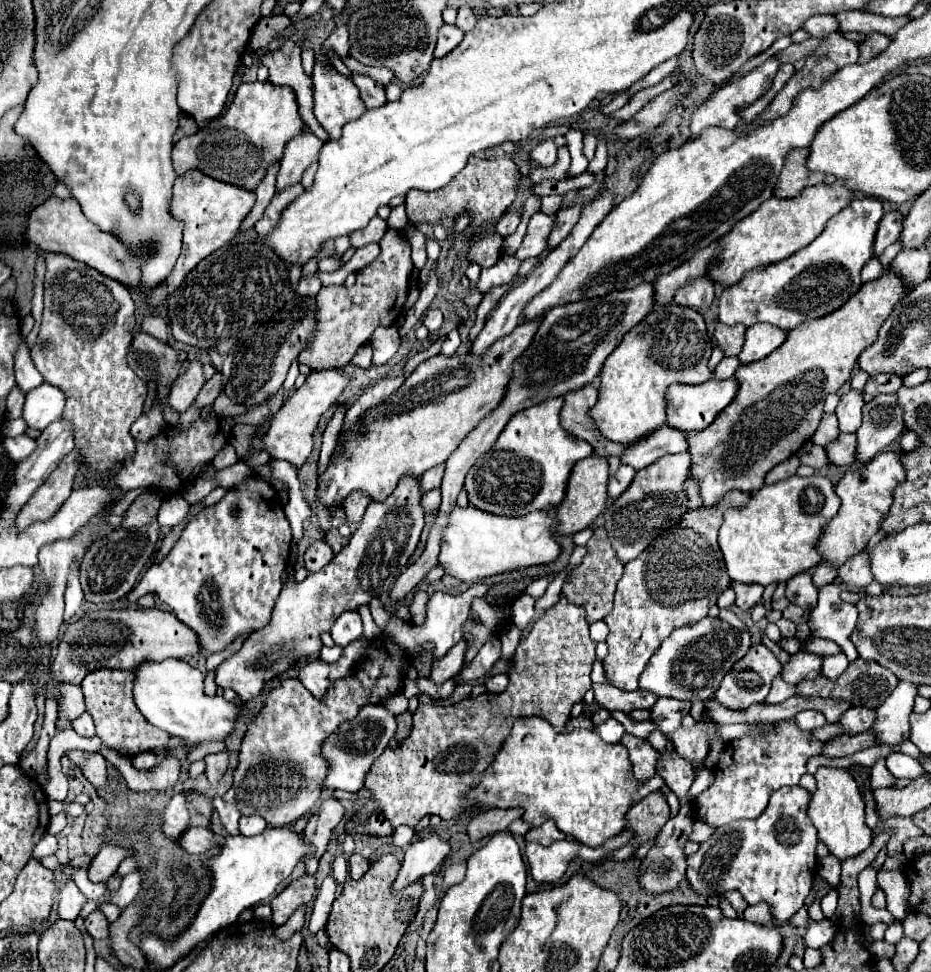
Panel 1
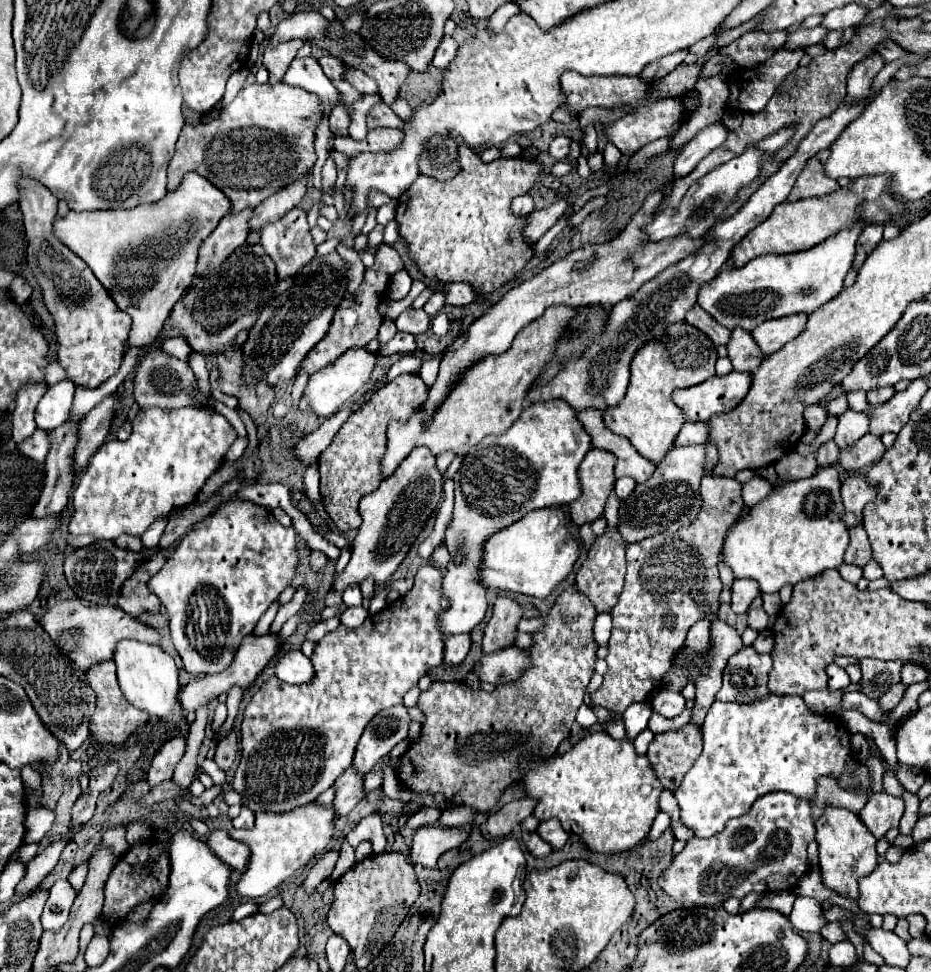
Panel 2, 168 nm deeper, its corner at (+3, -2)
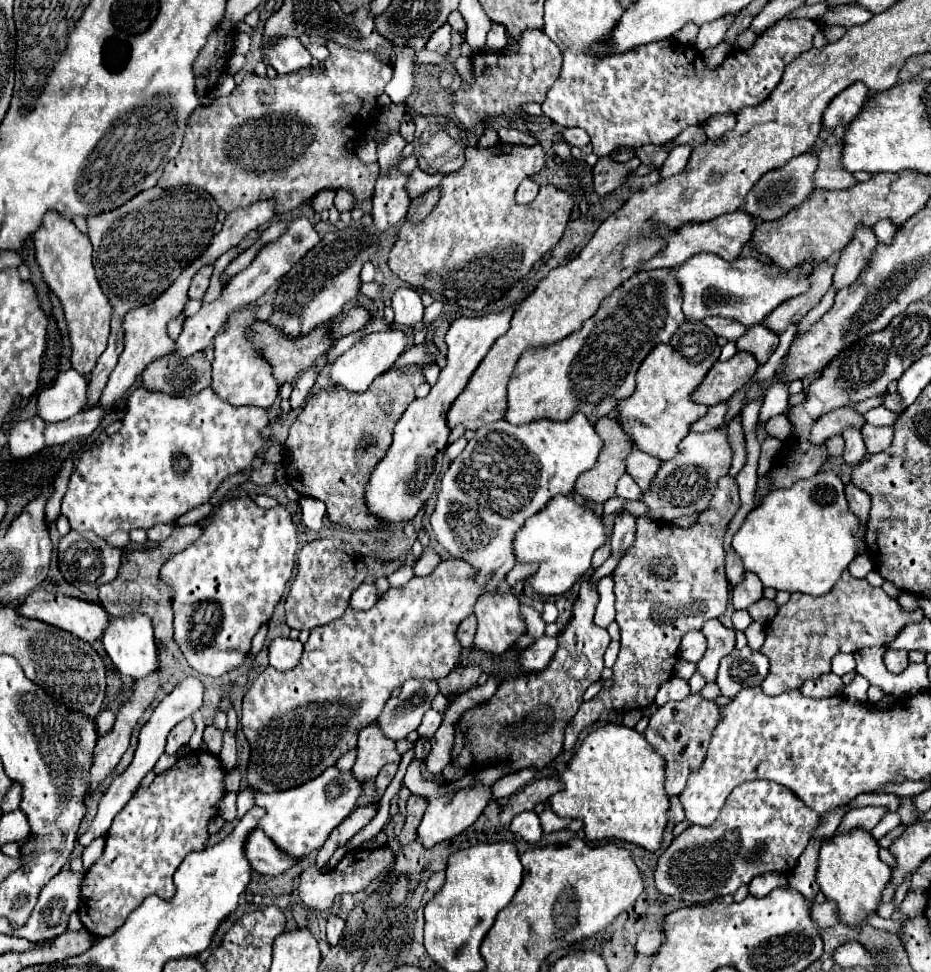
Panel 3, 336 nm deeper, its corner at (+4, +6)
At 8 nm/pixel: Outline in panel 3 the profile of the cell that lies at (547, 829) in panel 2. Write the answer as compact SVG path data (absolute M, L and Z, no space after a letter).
M549 806L543 810L543 814L541 814L539 818L541 818L541 824L543 824L545 834L557 832L557 830L561 830L561 828L567 826L567 820L565 820L565 818L559 818L559 816L549 808Z

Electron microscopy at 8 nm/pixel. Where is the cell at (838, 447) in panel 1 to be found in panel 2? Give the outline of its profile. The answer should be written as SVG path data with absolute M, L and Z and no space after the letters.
M864 434L850 450L840 450L838 464L842 470L862 470L866 466L872 466L880 460L880 456L886 452L884 444L874 434Z

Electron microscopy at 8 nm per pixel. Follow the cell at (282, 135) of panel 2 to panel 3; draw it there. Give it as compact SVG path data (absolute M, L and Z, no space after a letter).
M327 42L327 48L329 58L323 66L301 68L293 74L277 76L275 80L249 74L239 86L235 86L229 96L219 98L211 106L195 108L189 116L183 146L177 158L165 166L163 176L159 178L159 186L201 186L227 214L269 198L277 202L275 214L285 214L321 190L347 188L355 194L357 202L371 198L375 180L379 176L379 166L363 164L353 150L363 140L375 116L379 114L377 98L383 94L393 68L371 52L349 50L333 42Z

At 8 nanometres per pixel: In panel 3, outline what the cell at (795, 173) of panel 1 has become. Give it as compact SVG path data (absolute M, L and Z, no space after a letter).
M837 126L835 132L825 128L819 132L819 138L811 150L819 158L819 166L815 172L817 188L841 190L841 188L853 188L857 184L853 174L841 168L841 150L843 150L845 132L847 132L845 126Z

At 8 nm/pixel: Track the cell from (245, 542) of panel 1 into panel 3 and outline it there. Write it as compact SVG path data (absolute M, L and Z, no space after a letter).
M233 498L217 508L203 534L161 568L161 578L173 588L175 642L189 666L219 678L241 666L257 630L273 618L285 584L295 566L297 530L283 508L259 508L251 498Z

